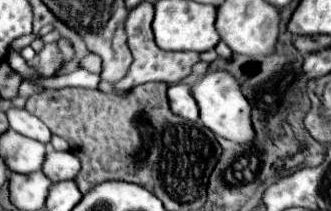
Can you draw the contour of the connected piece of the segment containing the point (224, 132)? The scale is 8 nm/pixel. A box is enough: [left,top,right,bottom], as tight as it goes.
[193,71,255,143]

